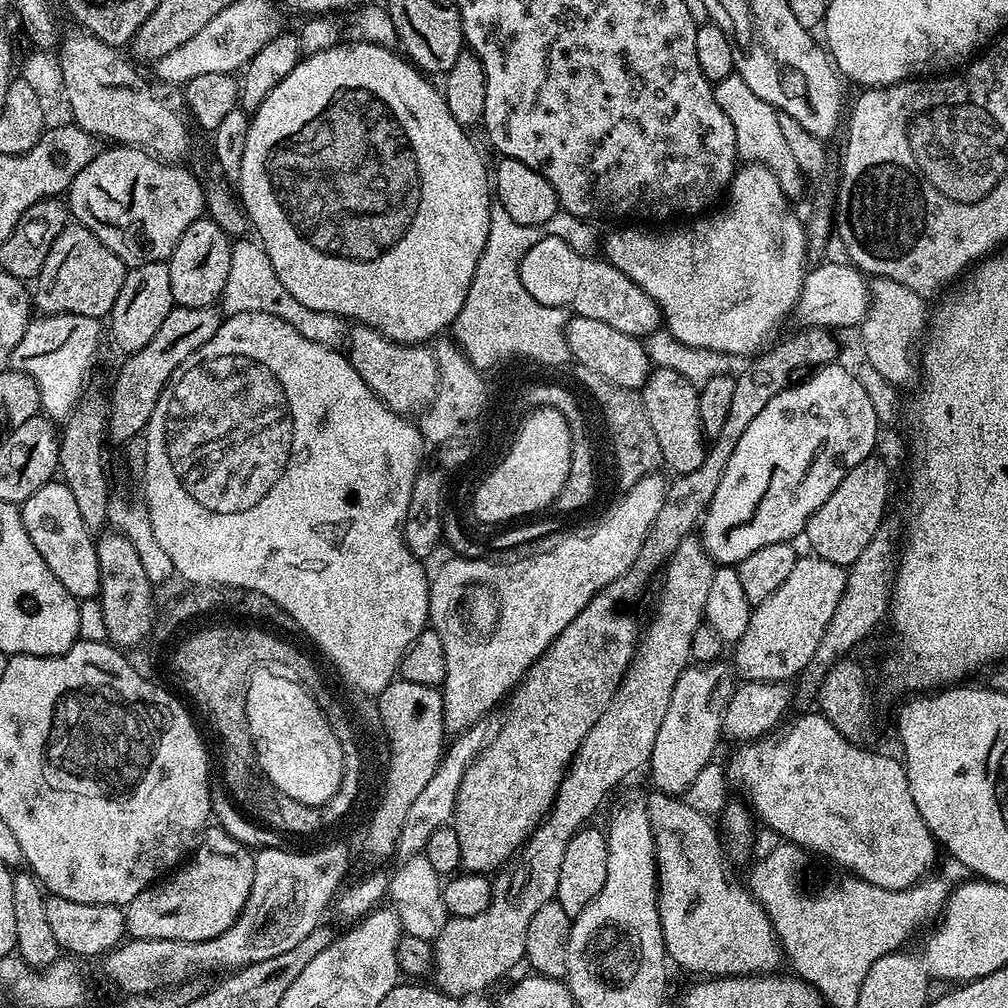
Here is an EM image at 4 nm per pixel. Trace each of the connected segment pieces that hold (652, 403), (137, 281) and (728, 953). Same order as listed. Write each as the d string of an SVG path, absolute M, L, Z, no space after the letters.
M653 367L638 395L644 403L646 418L650 418L654 438L658 438L661 461L665 465L669 464L676 474L698 470L706 451L704 427L698 414L698 388L674 370Z
M150 262L146 266L128 268L124 274L122 290L118 290L118 298L110 313L112 320L112 340L124 351L131 354L142 350L154 334L158 334L158 326L166 322L166 314L174 307L170 294L170 270L167 263Z
M659 790L653 791L653 793L654 794L652 797L650 797L650 798L647 797L646 803L648 806L648 817L650 818L650 826L652 827L652 833L654 834L654 838L656 839L656 850L657 850L656 871L658 873L658 880L659 880L658 903L660 906L660 925L662 926L662 938L664 939L664 950L665 950L667 959L669 961L671 961L671 963L673 965L675 965L675 967L677 964L678 967L685 968L685 970L688 972L701 972L699 975L704 978L719 978L722 976L754 976L757 974L775 973L777 971L777 969L779 969L776 967L779 966L780 960L781 960L781 964L782 964L782 953L780 951L780 939L778 939L778 937L776 936L776 932L772 929L772 923L770 922L770 918L766 914L766 910L762 910L762 906L760 905L760 903L757 900L755 900L754 897L752 897L752 894L751 894L751 892L748 891L747 887L745 887L745 885L743 883L741 883L741 881L739 884L739 882L736 880L728 880L728 868L726 865L724 865L724 848L722 845L720 845L721 833L718 831L718 828L717 828L718 833L716 833L716 828L714 825L712 825L715 823L713 823L713 821L711 819L709 819L709 817L705 816L703 812L699 812L698 810L694 810L692 807L690 807L690 805L688 805L687 802L685 802L685 800L683 798L673 798L673 797L669 796L668 793L661 792Z

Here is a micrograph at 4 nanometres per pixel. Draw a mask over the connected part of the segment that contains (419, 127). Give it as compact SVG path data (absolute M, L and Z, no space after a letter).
M362 39L355 43L341 42L330 50L304 56L294 70L290 70L290 74L286 74L270 94L266 94L262 106L251 113L238 195L251 227L257 232L259 243L264 245L270 258L270 266L274 266L274 274L278 274L282 286L286 286L302 306L310 306L310 310L319 312L332 312L345 321L376 328L396 344L424 344L443 328L444 331L451 329L470 290L490 226L490 208L494 201L490 191L490 168L484 165L475 142L464 133L467 132L465 125L459 124L454 114L450 114L443 91L437 85L435 88L425 73L391 47L369 44Z

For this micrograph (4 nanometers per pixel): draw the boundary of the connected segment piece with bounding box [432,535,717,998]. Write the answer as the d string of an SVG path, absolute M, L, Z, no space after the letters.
M695 535L687 536L668 559L662 572L664 585L660 588L656 613L639 637L632 663L620 679L610 706L602 710L602 718L582 738L582 746L578 746L564 773L552 808L516 855L495 873L490 906L482 914L474 914L474 918L449 918L436 936L432 945L434 984L446 995L465 998L471 992L480 992L525 959L530 921L536 911L556 899L558 873L570 838L591 821L588 819L599 810L615 784L622 783L635 768L643 769L652 757L654 738L658 738L658 726L666 718L674 682L678 682L693 659L691 639L700 624L705 623L706 597L710 595L710 582L714 582L716 570L717 565Z

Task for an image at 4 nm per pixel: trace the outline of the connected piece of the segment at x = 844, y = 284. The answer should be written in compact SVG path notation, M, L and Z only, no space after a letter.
M851 263L820 264L816 269L805 271L802 290L794 309L794 317L800 326L813 328L852 328L859 326L866 318L869 306L869 281L865 273Z

